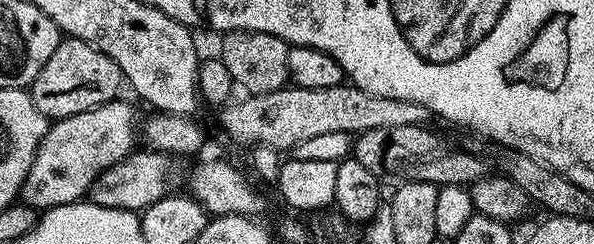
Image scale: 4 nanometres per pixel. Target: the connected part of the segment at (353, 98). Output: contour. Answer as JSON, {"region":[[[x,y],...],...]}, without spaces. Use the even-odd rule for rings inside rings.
{"region":[[[285,85],[278,91],[246,95],[239,103],[233,103],[225,108],[227,111],[222,115],[222,127],[227,137],[249,145],[263,143],[280,153],[289,152],[300,145],[300,141],[308,141],[308,137],[316,137],[319,133],[361,133],[396,125],[426,125],[432,119],[432,112],[416,101],[380,97],[353,85],[332,89],[304,89]]]}

